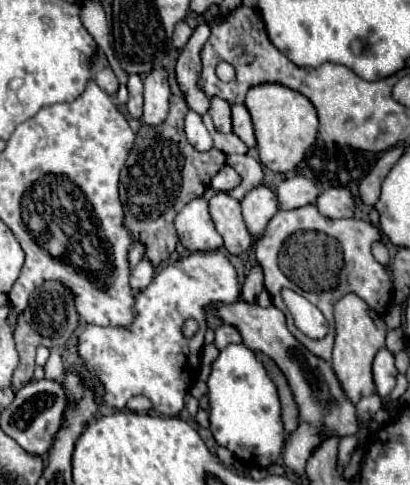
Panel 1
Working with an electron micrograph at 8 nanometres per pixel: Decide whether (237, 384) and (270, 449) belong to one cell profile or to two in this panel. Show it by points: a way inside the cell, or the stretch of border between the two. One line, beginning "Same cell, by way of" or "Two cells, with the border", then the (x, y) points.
Same cell, by way of (261, 436)

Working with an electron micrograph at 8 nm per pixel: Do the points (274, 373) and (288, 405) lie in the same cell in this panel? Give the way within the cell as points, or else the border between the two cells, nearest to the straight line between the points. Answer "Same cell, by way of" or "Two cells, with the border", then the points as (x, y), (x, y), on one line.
Same cell, by way of (283, 389)

